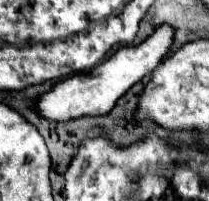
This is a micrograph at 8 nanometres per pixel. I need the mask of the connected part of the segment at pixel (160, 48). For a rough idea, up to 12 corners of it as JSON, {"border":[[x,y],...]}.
{"border":[[172,27],[118,49],[38,101],[46,119],[106,115],[172,47]]}

